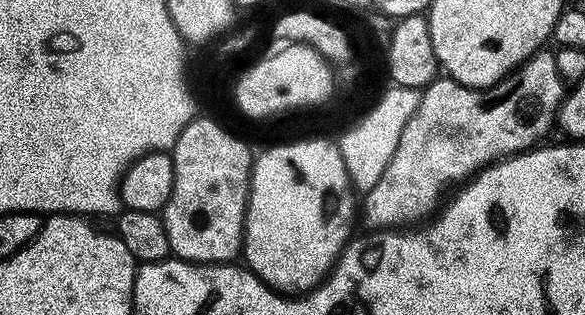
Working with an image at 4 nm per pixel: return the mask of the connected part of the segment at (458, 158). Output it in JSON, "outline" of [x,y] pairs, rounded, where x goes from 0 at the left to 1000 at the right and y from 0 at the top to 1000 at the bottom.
{"outline":[[[933,165],[915,168],[834,283],[805,283],[774,251],[744,251],[720,286],[711,352],[691,390],[691,416],[684,416],[677,479],[670,479],[670,505],[663,530],[656,530],[656,556],[650,556],[650,581],[624,616],[626,689],[639,721],[687,721],[706,689],[732,686],[742,660],[750,660],[749,635],[768,587],[795,578],[831,527],[901,483],[928,444],[925,435],[949,394],[964,305],[964,263],[950,225],[947,168]]]}

